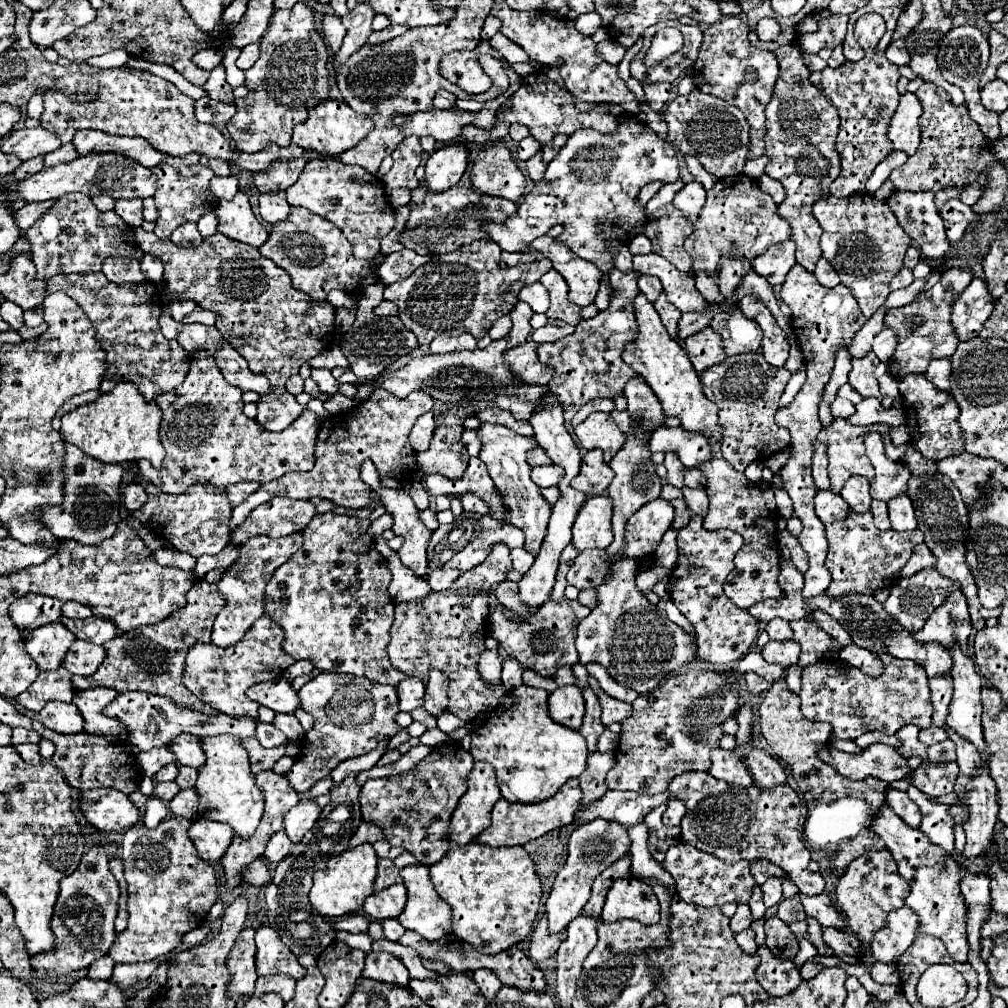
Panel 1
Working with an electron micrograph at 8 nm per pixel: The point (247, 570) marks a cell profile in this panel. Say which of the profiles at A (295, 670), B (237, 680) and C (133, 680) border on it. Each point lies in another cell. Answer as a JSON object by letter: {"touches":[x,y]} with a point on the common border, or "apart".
{"A":"apart","B":{"touches":[240,639]},"C":{"touches":[219,612]}}

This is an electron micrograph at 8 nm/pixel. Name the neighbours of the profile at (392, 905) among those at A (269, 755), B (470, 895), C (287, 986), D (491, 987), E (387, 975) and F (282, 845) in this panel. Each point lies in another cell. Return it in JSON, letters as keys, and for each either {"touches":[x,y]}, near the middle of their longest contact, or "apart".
{"A":"apart","B":"apart","C":"apart","D":"apart","E":"apart","F":"apart"}

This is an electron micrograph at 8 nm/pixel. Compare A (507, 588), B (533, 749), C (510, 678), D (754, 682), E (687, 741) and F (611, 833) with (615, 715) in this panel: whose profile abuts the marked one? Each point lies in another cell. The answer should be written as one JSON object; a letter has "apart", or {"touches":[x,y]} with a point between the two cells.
{"A":"apart","B":"apart","C":"apart","D":"apart","E":{"touches":[628,715]},"F":"apart"}

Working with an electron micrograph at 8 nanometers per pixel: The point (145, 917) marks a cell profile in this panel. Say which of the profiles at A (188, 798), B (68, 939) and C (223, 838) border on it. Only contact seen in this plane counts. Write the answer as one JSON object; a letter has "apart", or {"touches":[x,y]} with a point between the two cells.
{"A":{"touches":[182,816]},"B":{"touches":[112,943]},"C":{"touches":[195,846]}}

